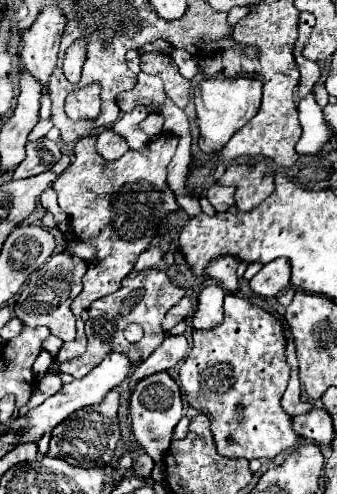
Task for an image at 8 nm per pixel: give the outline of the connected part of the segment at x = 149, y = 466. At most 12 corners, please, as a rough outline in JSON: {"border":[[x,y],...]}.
{"border":[[147,454],[135,460],[133,472],[141,478],[149,478],[153,460]]}

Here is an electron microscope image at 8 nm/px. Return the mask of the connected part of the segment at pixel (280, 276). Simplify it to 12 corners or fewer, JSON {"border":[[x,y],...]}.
{"border":[[275,258],[249,280],[259,296],[289,288],[291,266]]}

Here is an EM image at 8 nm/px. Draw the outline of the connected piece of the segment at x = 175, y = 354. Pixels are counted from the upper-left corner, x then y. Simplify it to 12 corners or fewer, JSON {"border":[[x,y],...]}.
{"border":[[167,334],[155,352],[137,364],[135,384],[179,364],[187,354],[185,336]]}

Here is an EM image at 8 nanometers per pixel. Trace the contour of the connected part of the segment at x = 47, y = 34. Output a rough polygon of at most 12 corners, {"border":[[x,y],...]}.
{"border":[[45,6],[21,36],[19,58],[43,86],[55,68],[65,16]]}

